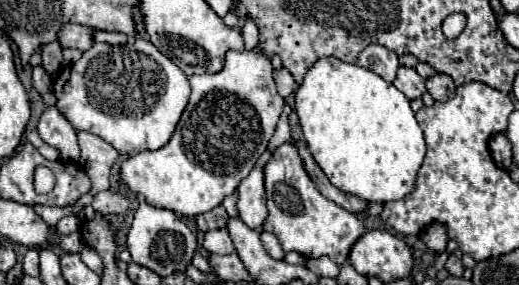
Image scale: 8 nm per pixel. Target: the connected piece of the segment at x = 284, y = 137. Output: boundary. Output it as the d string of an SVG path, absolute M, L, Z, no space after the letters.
M285 106L283 116L279 118L279 130L273 134L271 142L267 144L267 150L269 150L269 152L277 150L283 142L291 142L291 128L289 128L289 120L287 120L289 114L291 114L291 106Z

